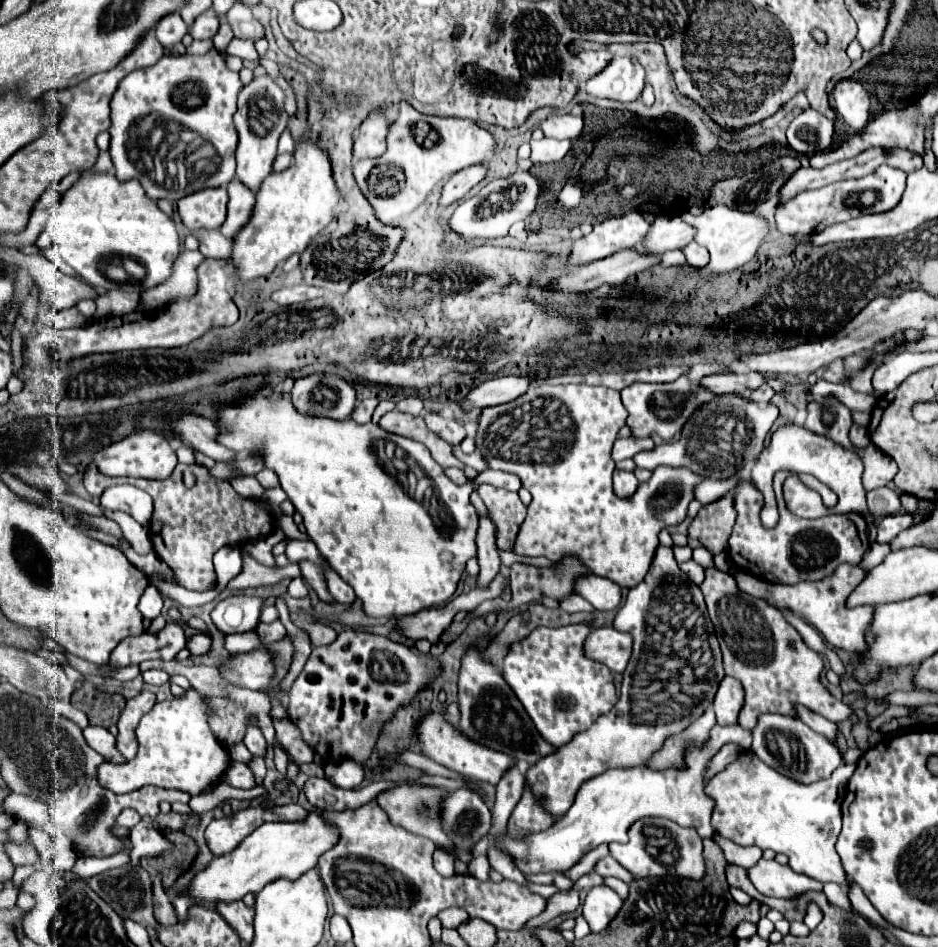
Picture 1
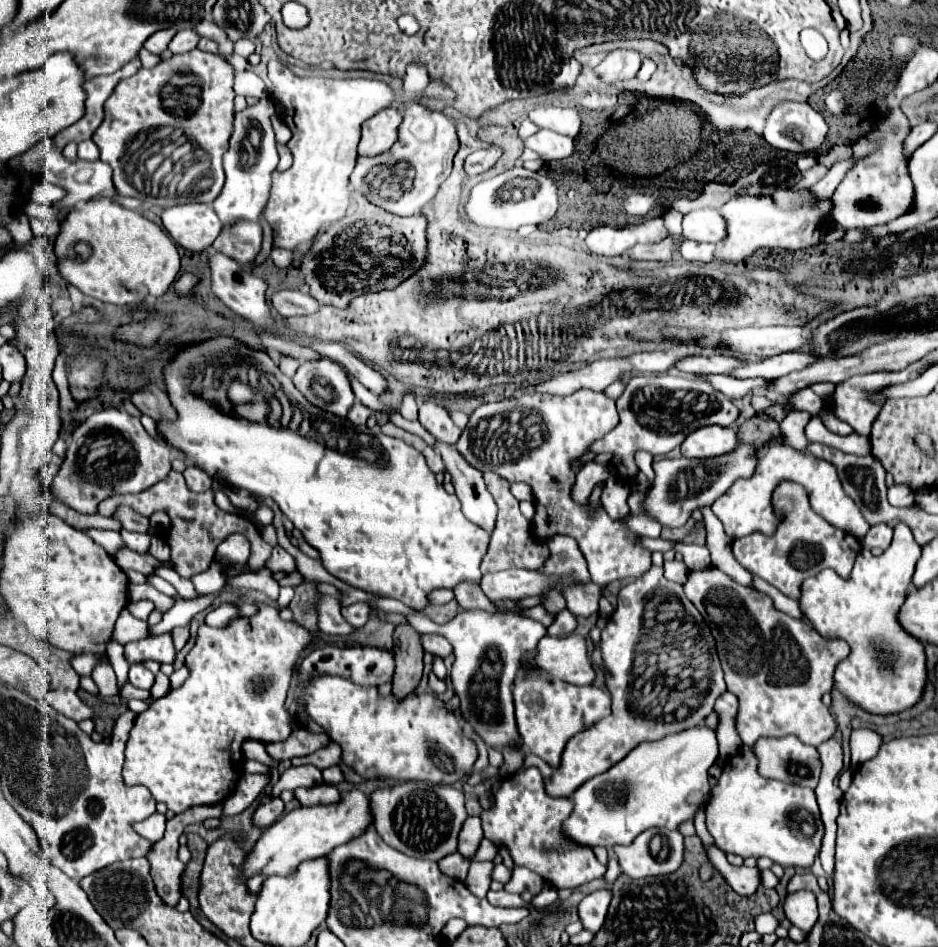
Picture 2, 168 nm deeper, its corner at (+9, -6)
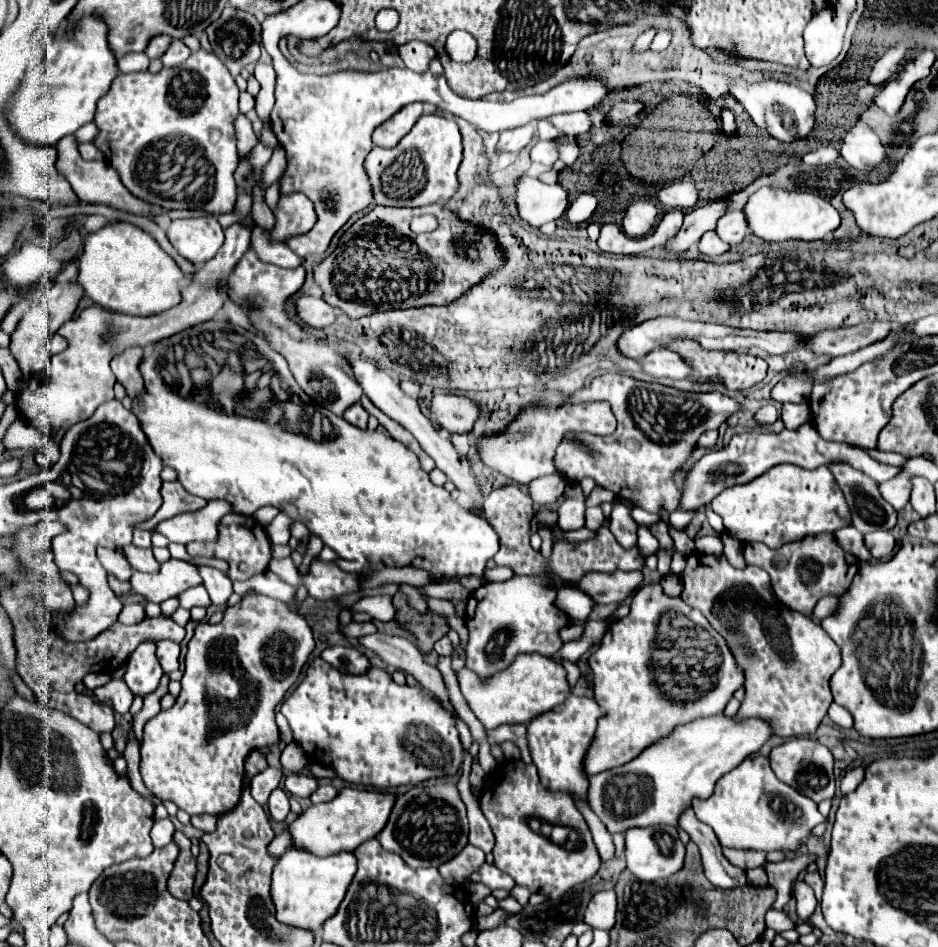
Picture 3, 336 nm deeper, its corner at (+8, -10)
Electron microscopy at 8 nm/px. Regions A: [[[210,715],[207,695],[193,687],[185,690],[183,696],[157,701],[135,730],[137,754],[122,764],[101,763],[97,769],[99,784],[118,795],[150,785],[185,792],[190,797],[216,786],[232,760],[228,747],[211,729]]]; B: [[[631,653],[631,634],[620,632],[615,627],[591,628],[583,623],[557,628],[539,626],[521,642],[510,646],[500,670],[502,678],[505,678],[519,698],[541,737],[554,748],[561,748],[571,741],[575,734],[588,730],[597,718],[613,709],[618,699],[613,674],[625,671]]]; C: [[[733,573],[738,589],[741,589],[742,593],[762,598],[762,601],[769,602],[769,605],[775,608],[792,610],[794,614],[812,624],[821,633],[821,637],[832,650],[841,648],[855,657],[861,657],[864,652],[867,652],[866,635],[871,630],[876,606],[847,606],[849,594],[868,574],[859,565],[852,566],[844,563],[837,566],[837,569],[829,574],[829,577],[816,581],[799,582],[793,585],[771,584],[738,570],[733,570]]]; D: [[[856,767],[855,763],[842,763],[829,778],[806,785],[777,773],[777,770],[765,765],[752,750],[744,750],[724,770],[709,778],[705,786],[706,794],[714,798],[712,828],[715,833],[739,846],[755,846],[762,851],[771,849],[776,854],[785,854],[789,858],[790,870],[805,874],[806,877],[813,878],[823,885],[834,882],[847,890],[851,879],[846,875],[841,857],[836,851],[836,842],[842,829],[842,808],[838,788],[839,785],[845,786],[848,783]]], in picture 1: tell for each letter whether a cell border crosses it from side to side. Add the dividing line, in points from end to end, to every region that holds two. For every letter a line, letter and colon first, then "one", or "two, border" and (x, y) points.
A: one
B: two, border (592, 628), (583, 642), (583, 654), (594, 661), (604, 664), (612, 675)
C: one
D: one

